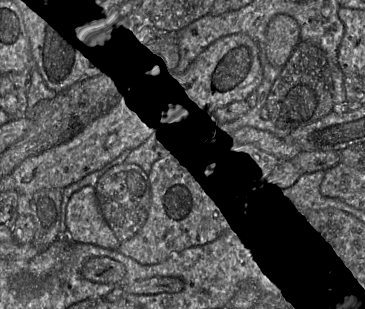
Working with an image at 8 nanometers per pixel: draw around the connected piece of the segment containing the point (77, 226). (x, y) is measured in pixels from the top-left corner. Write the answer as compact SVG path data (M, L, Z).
M92 186L81 188L70 197L66 211L66 231L72 242L113 250L120 245L101 212L95 187Z

